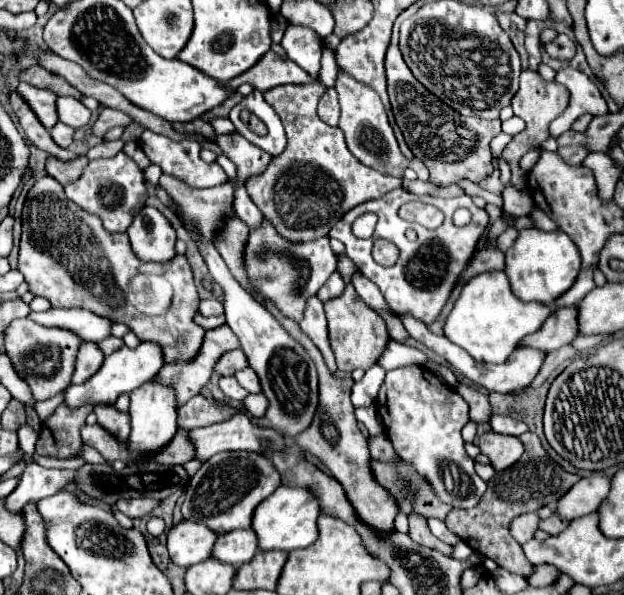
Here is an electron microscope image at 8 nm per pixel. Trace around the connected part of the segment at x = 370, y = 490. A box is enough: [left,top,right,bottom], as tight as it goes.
[266,304,398,530]

